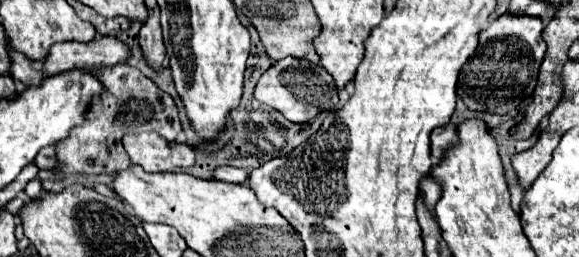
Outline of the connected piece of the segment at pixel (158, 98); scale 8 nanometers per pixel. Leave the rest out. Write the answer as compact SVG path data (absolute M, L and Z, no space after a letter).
M129 64L99 68L95 76L103 82L103 96L95 96L87 112L85 124L73 128L65 140L57 144L59 166L57 172L63 174L113 174L129 168L129 158L123 158L121 138L127 132L149 132L155 130L167 140L175 140L181 132L181 120L177 116L175 100L163 92L153 80L141 74Z

